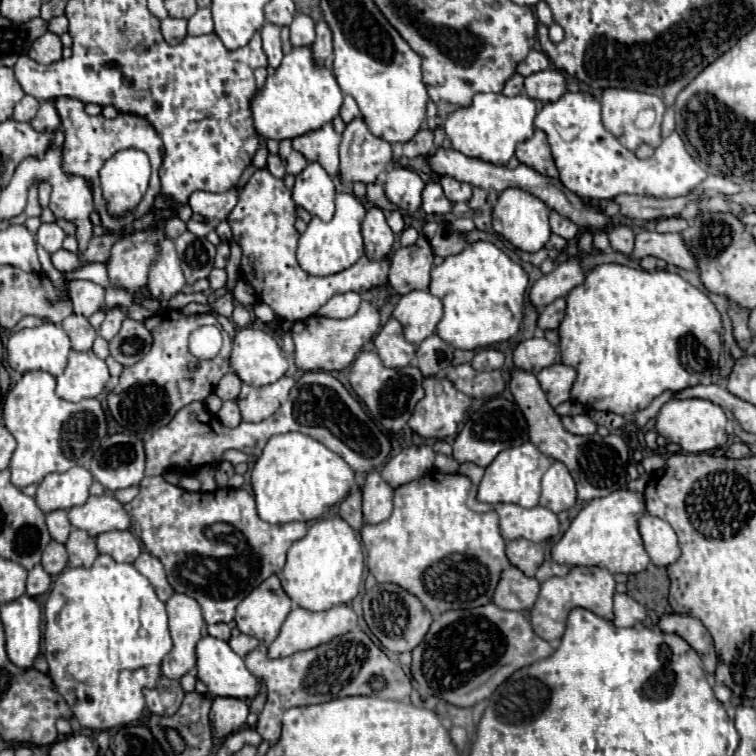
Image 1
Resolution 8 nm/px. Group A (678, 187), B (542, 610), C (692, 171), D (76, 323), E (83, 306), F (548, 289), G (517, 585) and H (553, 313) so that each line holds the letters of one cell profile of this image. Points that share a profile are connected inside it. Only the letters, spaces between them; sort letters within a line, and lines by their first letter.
A C
B
D
E
F
G
H

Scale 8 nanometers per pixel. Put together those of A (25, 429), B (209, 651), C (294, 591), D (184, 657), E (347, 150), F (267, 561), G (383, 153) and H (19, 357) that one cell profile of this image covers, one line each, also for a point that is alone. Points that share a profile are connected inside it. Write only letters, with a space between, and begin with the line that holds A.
A
B
C
D
E G
F
H

